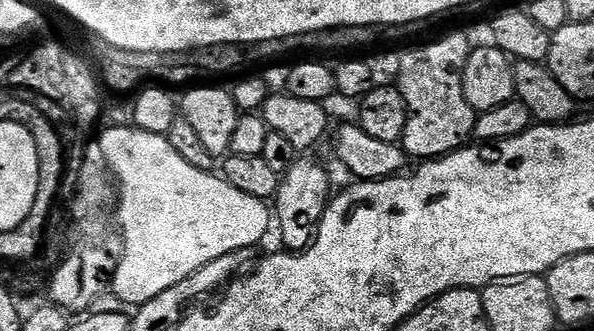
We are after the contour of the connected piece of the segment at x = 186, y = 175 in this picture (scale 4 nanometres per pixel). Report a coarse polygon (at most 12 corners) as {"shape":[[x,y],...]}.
{"shape":[[107,129],[123,258],[144,305],[255,244],[268,202],[185,163],[164,134]]}

